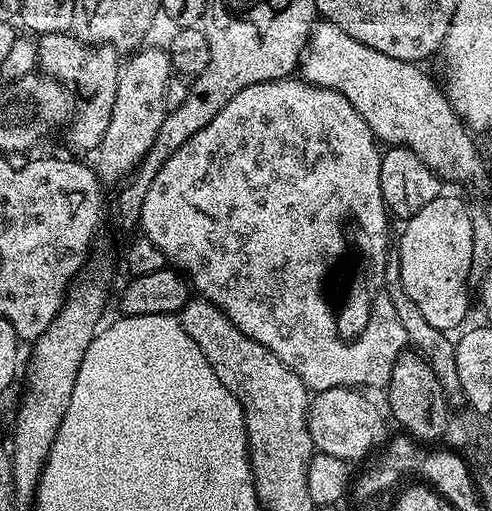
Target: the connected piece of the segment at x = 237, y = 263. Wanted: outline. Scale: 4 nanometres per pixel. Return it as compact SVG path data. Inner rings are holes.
M291 78L276 79L274 82L258 82L254 85L250 85L246 89L242 89L242 93L238 93L230 101L226 103L222 110L216 114L214 121L210 121L210 125L206 125L202 129L198 129L200 135L276 135L278 137L278 147L282 151L282 167L286 167L286 173L288 173L288 183L286 183L286 189L284 189L284 200L281 201L280 209L275 213L266 212L265 215L260 215L256 219L250 219L246 221L244 225L237 223L236 227L227 228L226 226L220 226L218 223L218 217L214 217L214 211L212 215L207 215L206 209L196 209L192 206L192 203L188 203L186 199L178 199L176 197L176 191L159 191L156 184L153 182L150 185L150 189L147 190L146 201L143 202L142 209L140 210L140 218L138 225L142 227L141 234L148 240L154 242L156 248L163 252L165 258L181 272L184 272L189 279L191 288L204 299L208 299L211 303L219 307L228 317L230 317L233 324L242 332L246 333L252 340L258 341L264 348L270 349L280 361L282 365L286 365L292 372L299 374L299 379L309 387L309 390L313 392L325 391L328 388L336 387L358 387L361 389L373 389L372 387L380 387L380 389L387 388L388 382L390 381L390 373L394 369L394 361L398 361L398 357L406 350L409 346L408 338L406 337L406 329L402 329L402 321L398 321L398 313L394 313L394 305L390 305L390 297L386 293L386 285L384 284L384 270L386 269L386 257L390 250L390 244L388 244L388 219L390 220L390 212L384 205L384 198L380 192L380 156L382 154L381 144L378 142L375 135L366 121L364 121L361 115L356 109L347 101L346 97L342 97L336 90L330 90L326 87L316 87L312 84L306 84L302 81L296 82L298 85L292 83Z

